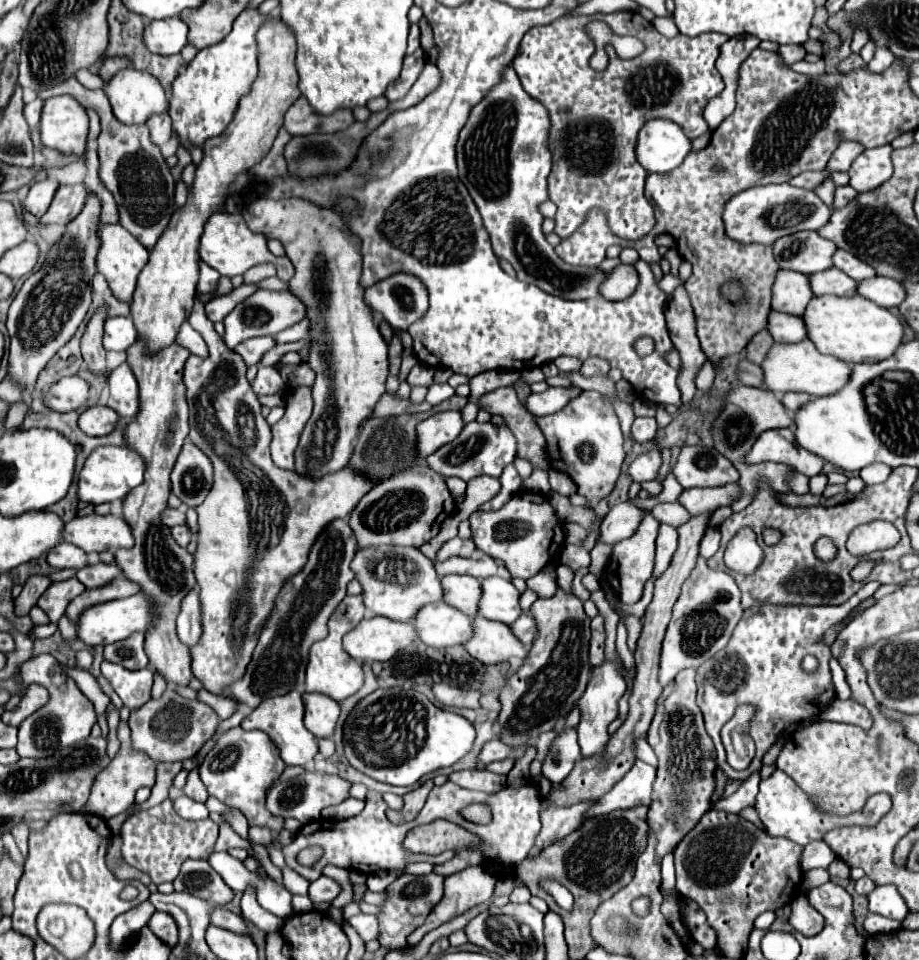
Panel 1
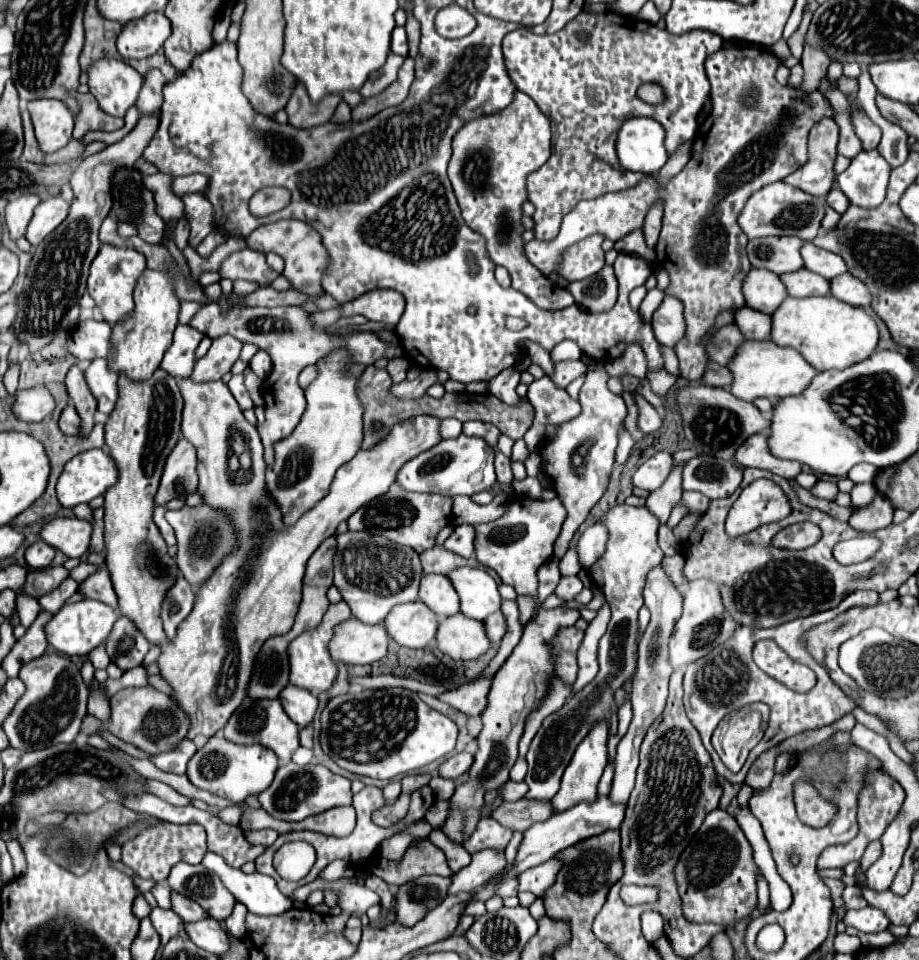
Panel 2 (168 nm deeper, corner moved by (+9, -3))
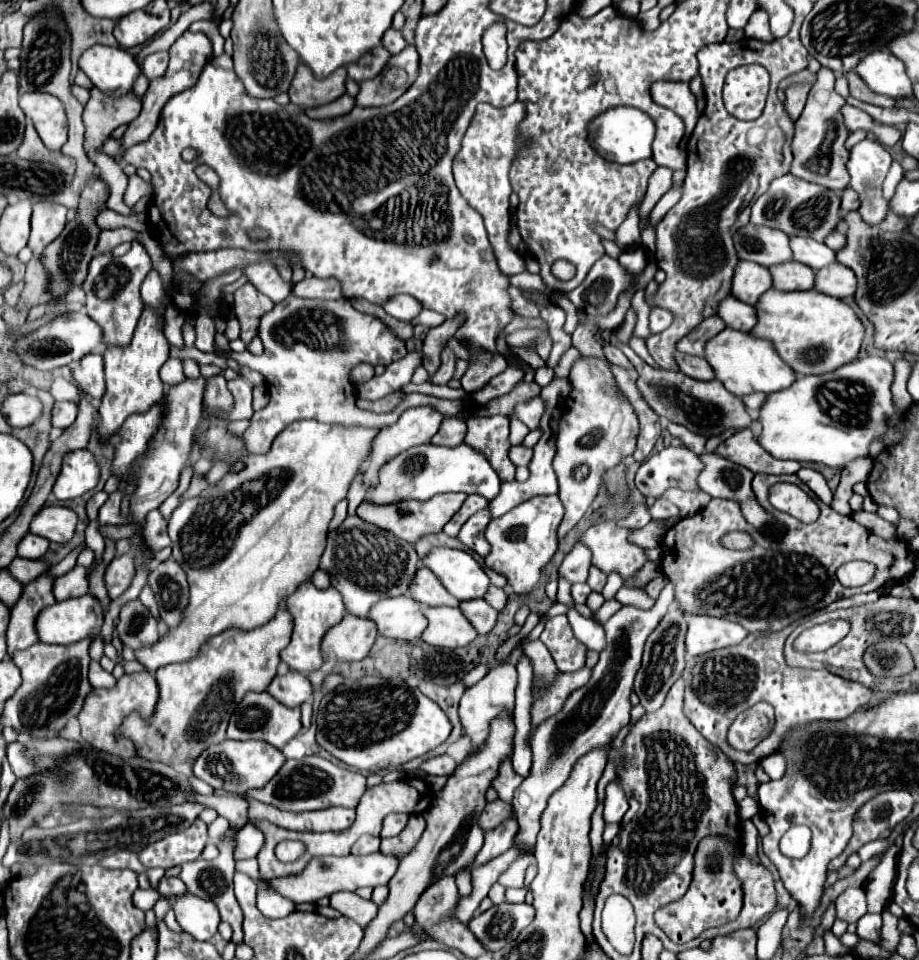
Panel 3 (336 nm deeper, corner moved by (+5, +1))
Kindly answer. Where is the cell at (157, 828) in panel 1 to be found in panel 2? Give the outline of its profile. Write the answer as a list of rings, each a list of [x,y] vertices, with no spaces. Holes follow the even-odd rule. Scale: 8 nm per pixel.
[[[155,824],[147,830],[143,830],[137,838],[125,842],[123,846],[123,856],[121,860],[133,868],[141,878],[149,878],[155,882],[163,882],[169,876],[169,870],[177,862],[187,862],[187,864],[201,864],[203,856],[207,852],[207,836],[205,828],[201,824]]]

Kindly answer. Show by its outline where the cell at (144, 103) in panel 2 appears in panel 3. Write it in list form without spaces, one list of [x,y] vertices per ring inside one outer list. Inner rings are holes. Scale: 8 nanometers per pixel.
[[[157,52],[157,54],[149,54],[145,60],[143,60],[143,74],[145,78],[151,82],[155,78],[161,78],[167,70],[167,60],[169,60],[169,54],[167,52]]]

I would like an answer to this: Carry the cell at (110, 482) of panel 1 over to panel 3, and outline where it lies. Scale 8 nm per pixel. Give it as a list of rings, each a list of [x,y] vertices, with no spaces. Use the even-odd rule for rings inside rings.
[[[89,450],[69,452],[65,456],[53,494],[57,500],[71,500],[91,492],[99,484],[99,464]]]

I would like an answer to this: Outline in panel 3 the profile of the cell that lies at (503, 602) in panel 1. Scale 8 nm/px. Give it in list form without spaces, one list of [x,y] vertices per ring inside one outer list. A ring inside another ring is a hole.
[[[435,548],[427,558],[423,558],[423,566],[433,570],[441,584],[461,602],[483,598],[491,584],[475,558],[463,550]]]

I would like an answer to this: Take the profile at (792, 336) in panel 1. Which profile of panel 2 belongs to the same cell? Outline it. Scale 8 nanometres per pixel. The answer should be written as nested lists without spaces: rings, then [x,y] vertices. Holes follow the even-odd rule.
[[[739,308],[735,314],[735,326],[747,340],[765,340],[771,334],[771,316],[753,308]]]

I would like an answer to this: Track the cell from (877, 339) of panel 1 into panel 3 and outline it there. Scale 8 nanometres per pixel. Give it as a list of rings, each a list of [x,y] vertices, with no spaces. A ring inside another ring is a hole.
[[[773,288],[773,292],[761,296],[761,304],[757,304],[757,316],[759,322],[751,336],[771,340],[779,356],[799,376],[833,372],[843,364],[857,360],[865,338],[865,326],[855,310],[843,300],[817,290],[779,292]]]

